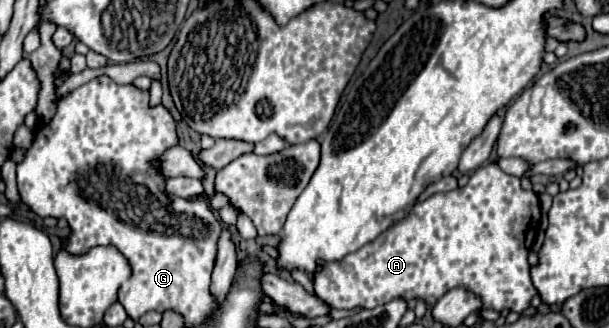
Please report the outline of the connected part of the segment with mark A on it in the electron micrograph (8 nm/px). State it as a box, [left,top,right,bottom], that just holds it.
[314,164,540,312]

